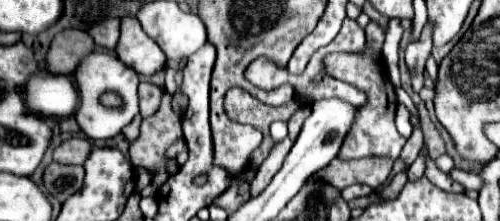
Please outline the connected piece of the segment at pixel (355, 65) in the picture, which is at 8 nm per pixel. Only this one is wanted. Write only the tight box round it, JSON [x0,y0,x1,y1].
[324,22,406,160]

